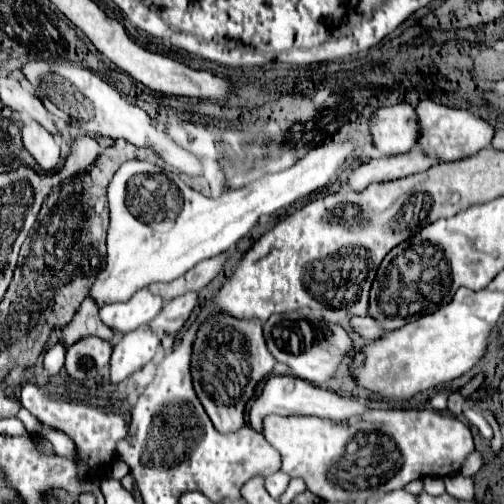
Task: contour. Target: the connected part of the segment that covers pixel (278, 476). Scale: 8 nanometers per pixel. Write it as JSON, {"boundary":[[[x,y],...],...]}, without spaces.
{"boundary":[[[279,470],[275,472],[275,474],[271,474],[271,476],[265,478],[265,488],[267,488],[267,492],[269,492],[271,496],[277,495],[277,491],[283,491],[286,489],[286,483],[289,481],[289,475],[282,470]]]}

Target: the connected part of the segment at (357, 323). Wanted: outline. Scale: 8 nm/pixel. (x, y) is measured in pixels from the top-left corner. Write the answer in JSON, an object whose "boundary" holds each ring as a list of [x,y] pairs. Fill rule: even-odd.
{"boundary":[[[353,316],[349,320],[351,328],[363,338],[363,340],[375,340],[383,334],[383,330],[379,328],[379,324],[371,318],[371,316]]]}

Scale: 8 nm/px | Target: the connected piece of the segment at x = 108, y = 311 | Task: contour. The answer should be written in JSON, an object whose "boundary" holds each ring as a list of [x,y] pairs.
{"boundary":[[[139,290],[133,294],[127,302],[115,302],[107,304],[99,310],[101,320],[115,332],[115,334],[127,334],[135,330],[137,326],[147,324],[159,310],[163,308],[163,300],[149,290]]]}

